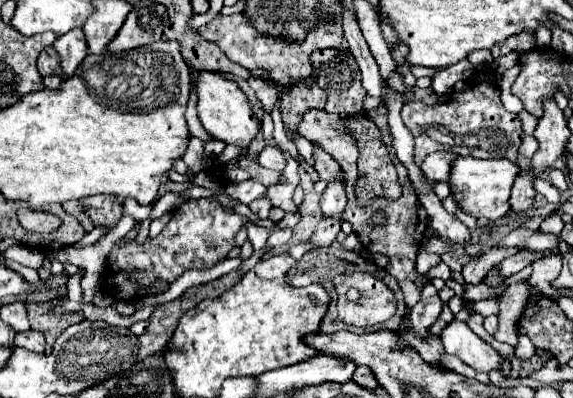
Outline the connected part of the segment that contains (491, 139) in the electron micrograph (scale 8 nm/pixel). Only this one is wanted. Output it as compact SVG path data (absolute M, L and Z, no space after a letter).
M485 80L471 82L461 92L443 96L429 94L421 100L411 100L401 110L405 126L415 138L415 162L419 164L427 154L447 150L457 156L473 158L507 158L517 162L519 146L523 142L523 128L517 114L505 110L501 90Z

